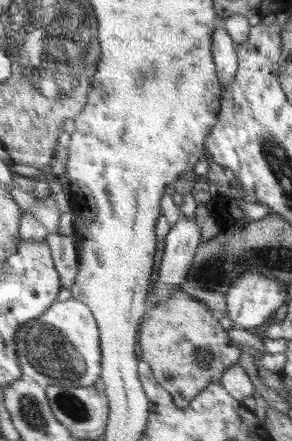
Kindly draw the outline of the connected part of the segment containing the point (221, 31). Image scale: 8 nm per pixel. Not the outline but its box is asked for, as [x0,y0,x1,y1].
[214,19,238,86]

